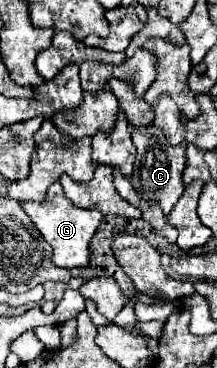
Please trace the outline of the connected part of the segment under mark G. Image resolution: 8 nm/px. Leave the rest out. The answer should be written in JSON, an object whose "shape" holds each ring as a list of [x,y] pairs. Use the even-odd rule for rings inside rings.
{"shape":[[[55,182],[49,192],[47,192],[47,198],[43,204],[37,204],[37,202],[25,202],[21,204],[25,214],[33,220],[35,228],[41,232],[41,236],[45,238],[45,242],[53,248],[53,254],[51,254],[51,262],[59,268],[87,268],[89,266],[89,260],[91,260],[91,252],[89,252],[89,244],[91,244],[91,238],[95,236],[97,232],[97,226],[101,224],[103,220],[103,214],[95,212],[95,210],[83,210],[83,208],[77,208],[73,206],[65,194],[63,194],[63,188],[59,182]]]}

